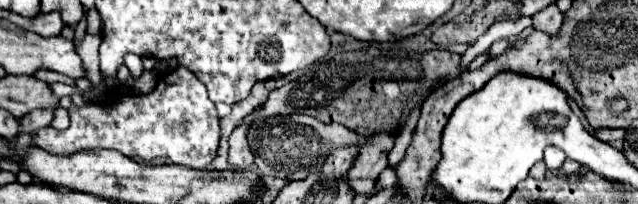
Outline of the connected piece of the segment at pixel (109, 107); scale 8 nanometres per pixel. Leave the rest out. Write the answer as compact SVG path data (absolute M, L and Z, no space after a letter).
M178 66L160 76L150 94L112 94L110 102L72 106L68 130L44 126L32 134L32 140L36 146L58 156L94 148L112 148L136 162L152 166L184 164L188 168L208 168L216 158L220 144L220 118L196 74L188 72L186 66Z

